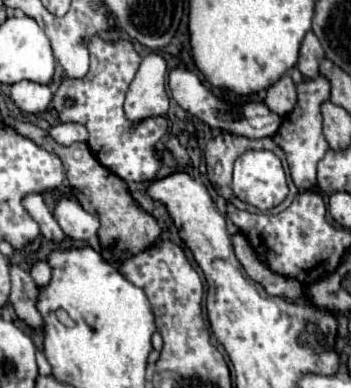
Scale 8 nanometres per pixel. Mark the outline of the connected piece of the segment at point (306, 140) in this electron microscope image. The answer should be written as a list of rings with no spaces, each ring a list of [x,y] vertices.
[[[317,76],[315,80],[303,80],[297,84],[297,94],[299,102],[291,114],[283,120],[281,128],[273,136],[273,140],[283,148],[289,164],[291,178],[299,190],[311,190],[315,188],[315,176],[317,176],[317,162],[325,156],[329,150],[329,144],[323,136],[323,114],[321,114],[321,104],[329,100],[331,94],[331,82],[325,76]]]

